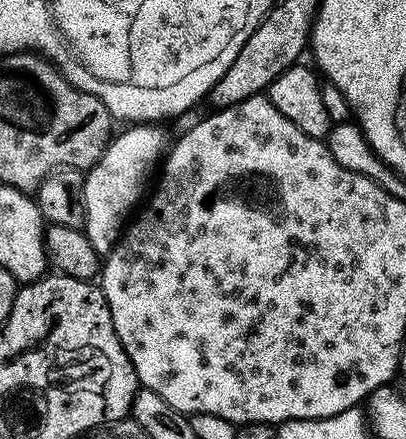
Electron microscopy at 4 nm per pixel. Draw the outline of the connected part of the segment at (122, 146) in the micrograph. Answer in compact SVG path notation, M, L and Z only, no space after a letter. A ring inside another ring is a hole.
M131 126L126 129L128 132L123 132L120 136L118 133L108 143L102 158L86 173L87 222L85 231L89 242L93 242L93 246L100 254L106 254L115 247L128 223L127 211L131 207L134 209L140 203L141 197L144 195L143 183L146 182L151 167L155 163L155 167L160 163L161 153L164 151L163 136L157 129L158 127L155 126ZM139 195L141 195L140 200Z

